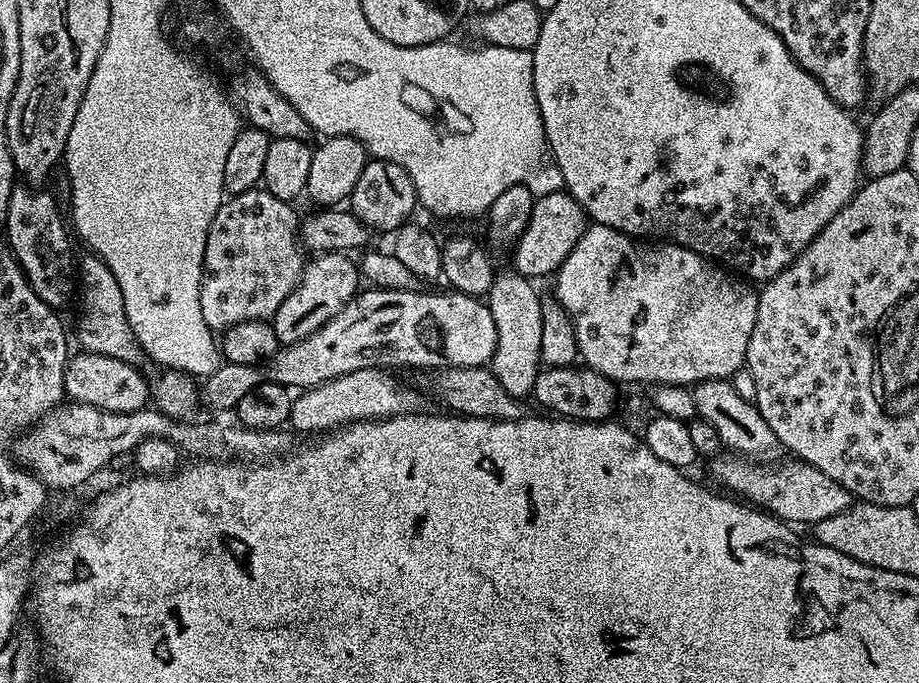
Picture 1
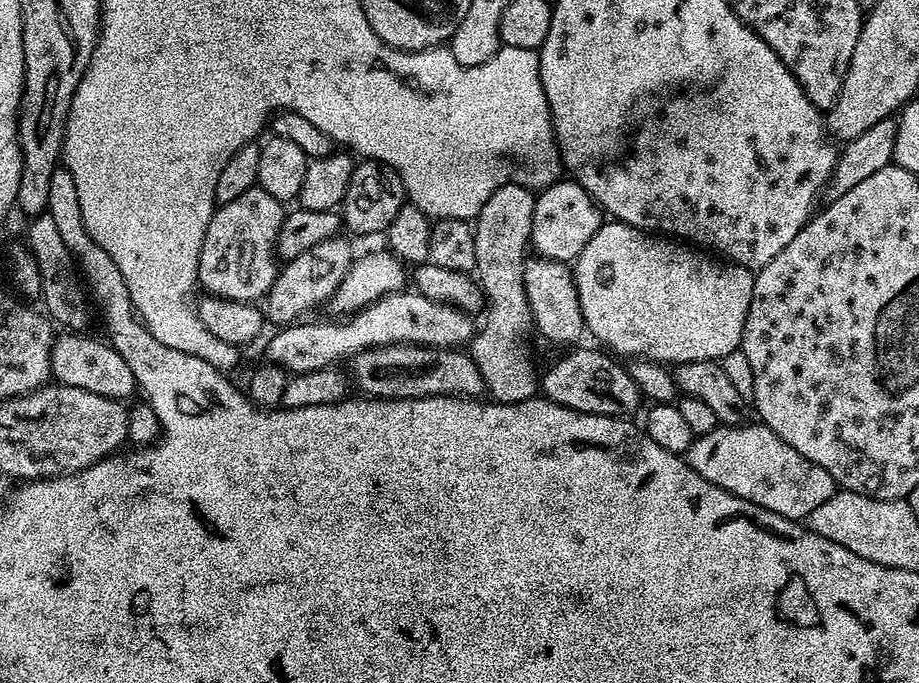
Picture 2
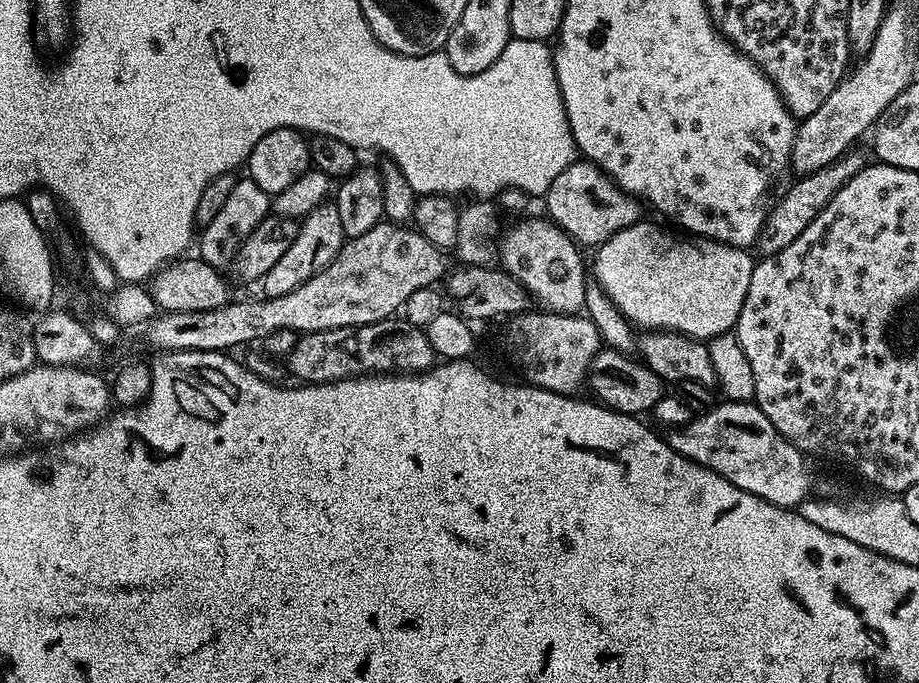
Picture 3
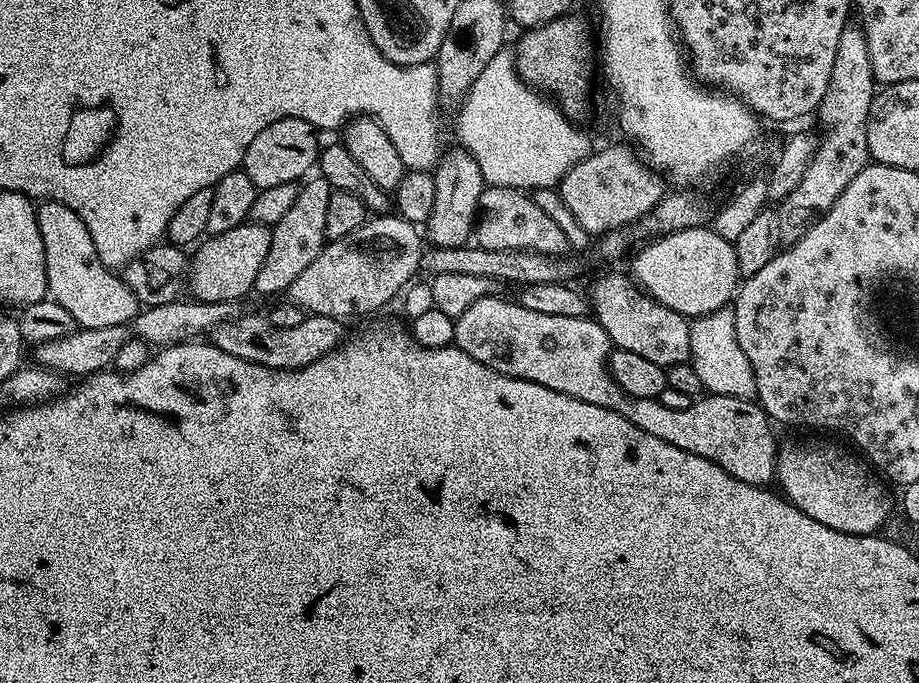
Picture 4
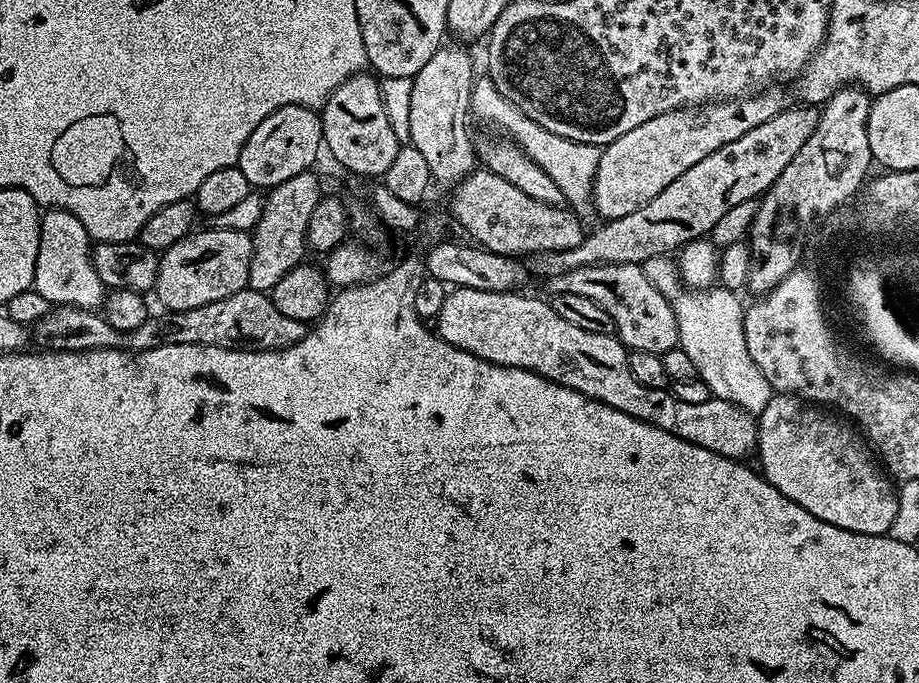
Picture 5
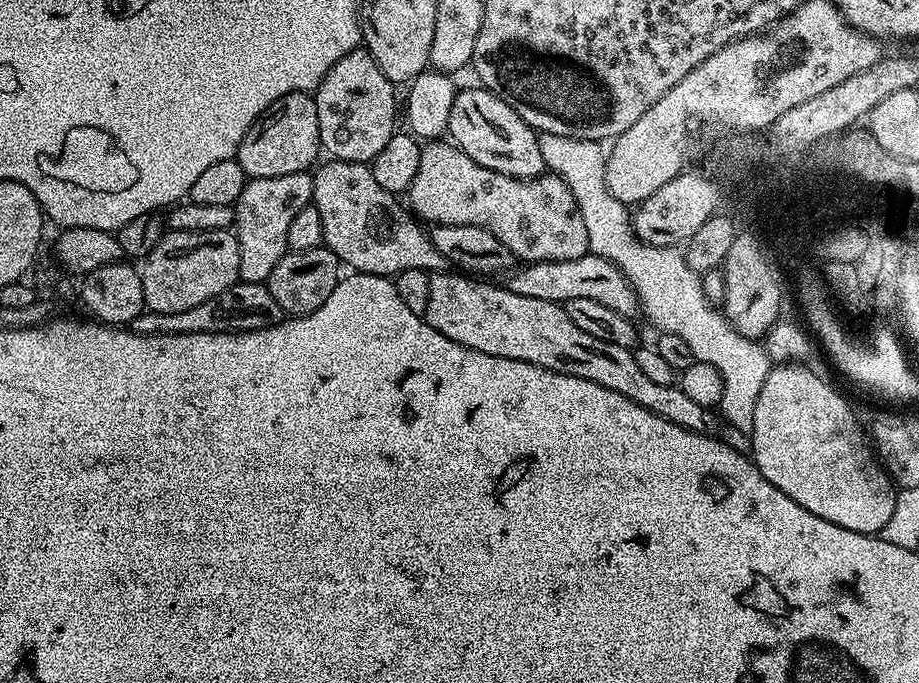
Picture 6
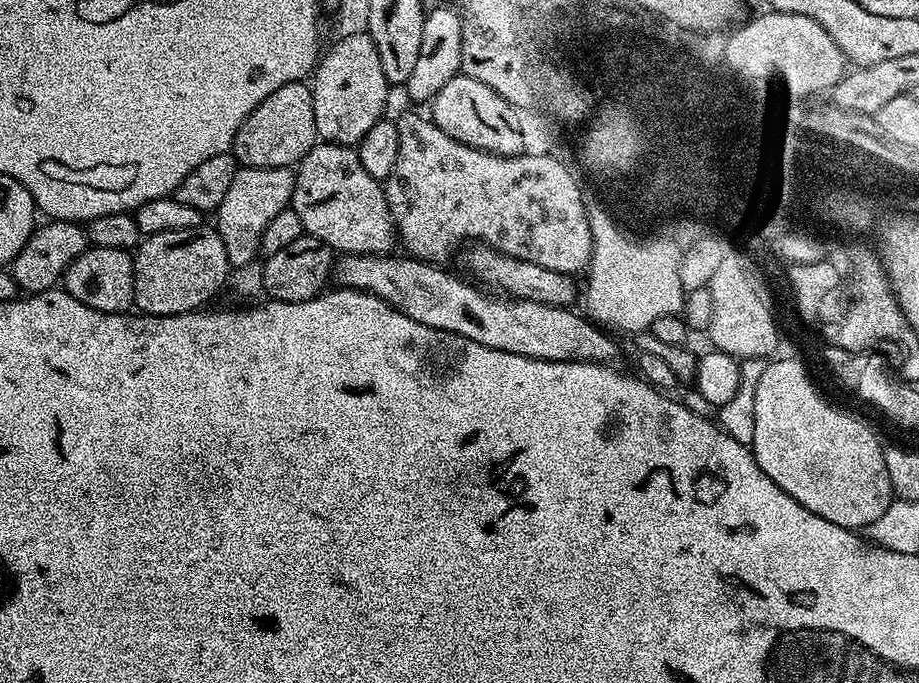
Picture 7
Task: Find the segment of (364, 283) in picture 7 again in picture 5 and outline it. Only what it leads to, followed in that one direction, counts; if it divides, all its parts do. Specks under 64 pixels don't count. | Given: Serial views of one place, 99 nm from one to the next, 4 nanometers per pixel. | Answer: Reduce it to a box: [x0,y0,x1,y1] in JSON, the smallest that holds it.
[435,288,758,461]

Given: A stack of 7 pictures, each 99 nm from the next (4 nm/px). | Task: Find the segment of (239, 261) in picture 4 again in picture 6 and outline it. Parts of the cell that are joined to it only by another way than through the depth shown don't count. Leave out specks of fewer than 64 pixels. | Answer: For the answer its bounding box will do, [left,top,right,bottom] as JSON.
[139,230,239,314]

